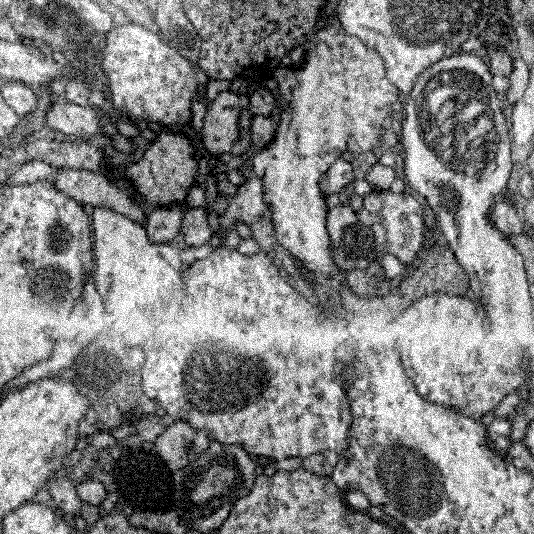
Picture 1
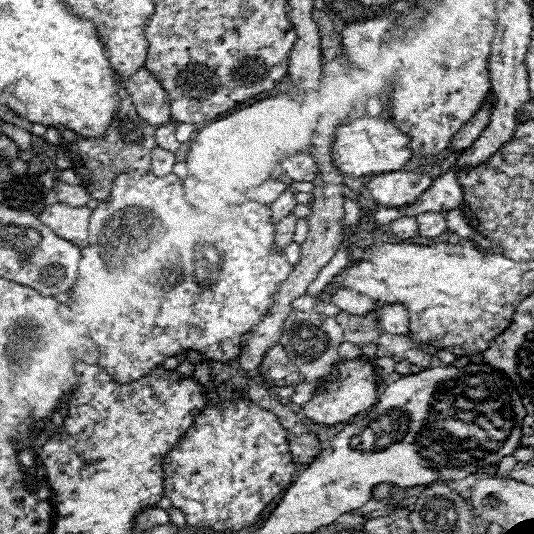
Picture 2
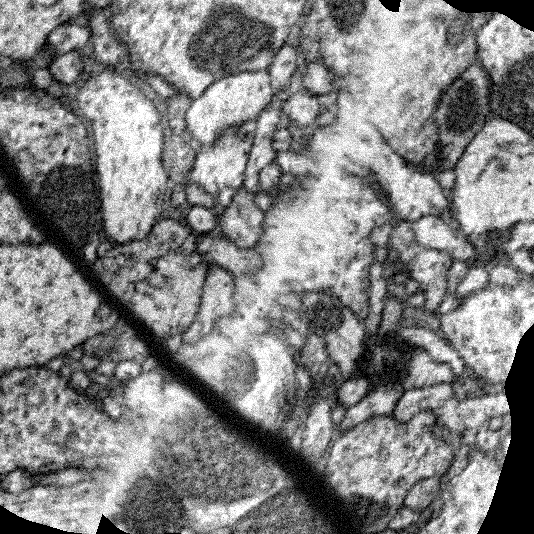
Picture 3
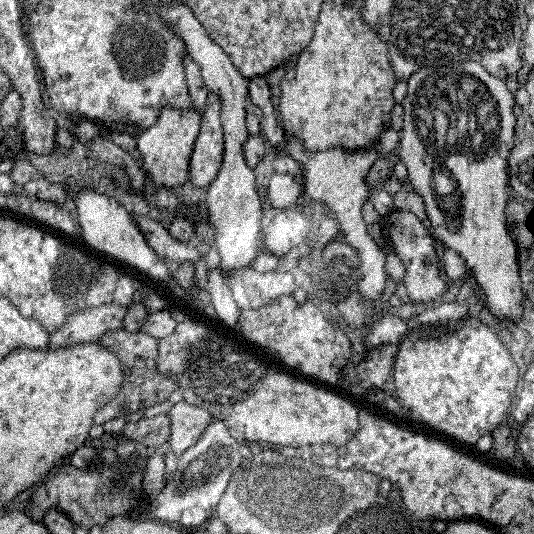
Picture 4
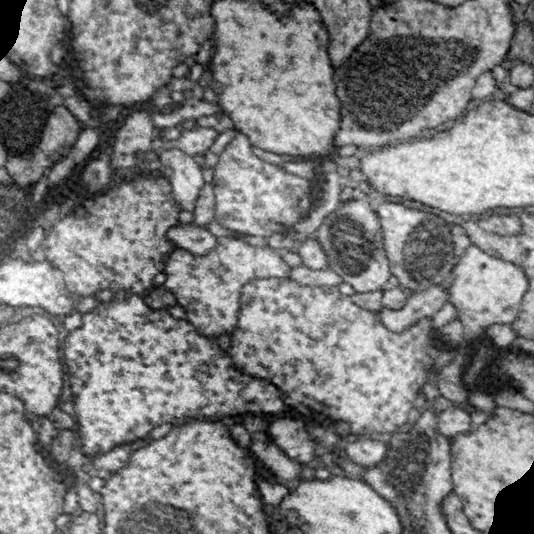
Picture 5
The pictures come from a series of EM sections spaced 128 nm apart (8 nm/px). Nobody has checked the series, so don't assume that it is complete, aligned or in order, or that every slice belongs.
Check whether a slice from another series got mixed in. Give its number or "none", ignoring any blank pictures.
none

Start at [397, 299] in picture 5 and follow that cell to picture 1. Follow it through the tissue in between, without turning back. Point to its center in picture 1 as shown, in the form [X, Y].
[262, 102]

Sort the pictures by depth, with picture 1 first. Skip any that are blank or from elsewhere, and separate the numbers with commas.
1, 2, 4, 3, 5

